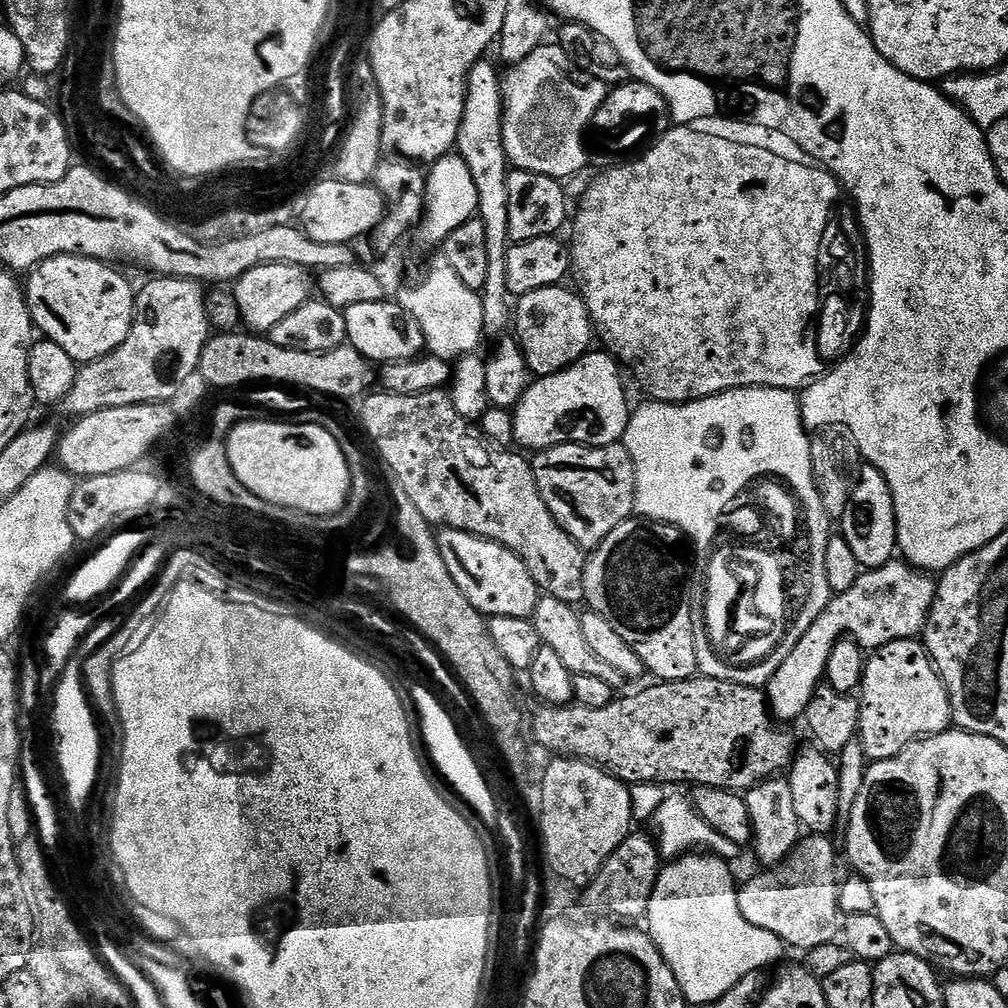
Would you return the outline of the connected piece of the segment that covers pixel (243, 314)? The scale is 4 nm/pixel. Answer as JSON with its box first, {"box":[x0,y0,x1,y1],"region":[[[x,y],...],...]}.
{"box":[234,264,314,334],"region":[[[259,264],[254,270],[246,270],[234,281],[236,311],[243,323],[248,324],[247,331],[252,334],[266,334],[286,314],[294,314],[313,295],[314,284],[308,281],[309,269],[299,268],[293,264]]]}

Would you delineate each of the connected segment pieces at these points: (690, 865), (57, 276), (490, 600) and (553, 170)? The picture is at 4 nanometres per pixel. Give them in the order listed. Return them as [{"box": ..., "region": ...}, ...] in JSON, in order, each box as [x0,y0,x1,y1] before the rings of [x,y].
[{"box":[646,854,786,1006],"region":[[[687,854],[681,856],[679,859],[673,859],[667,866],[661,867],[660,877],[654,886],[654,894],[648,903],[648,914],[646,917],[646,923],[648,923],[648,925],[646,925],[646,931],[658,946],[662,958],[666,958],[670,970],[674,970],[674,978],[678,978],[682,994],[689,1005],[695,1004],[695,1006],[701,1006],[704,1003],[714,1002],[716,999],[722,998],[728,990],[738,985],[738,982],[742,981],[742,978],[751,972],[767,970],[766,968],[770,967],[771,964],[777,963],[776,965],[779,965],[781,963],[779,960],[783,958],[784,952],[786,952],[786,945],[783,941],[768,930],[762,930],[759,929],[758,926],[751,925],[750,922],[742,916],[742,912],[739,909],[738,884],[732,881],[732,872],[728,868],[731,868],[729,861],[711,854]]]},{"box":[26,256,136,365],"region":[[[55,256],[31,269],[26,276],[26,299],[33,325],[39,331],[41,328],[44,331],[41,333],[47,339],[62,346],[62,350],[66,350],[66,354],[70,354],[70,358],[81,365],[110,354],[130,332],[136,292],[134,285],[112,268],[115,267],[111,263],[89,256]]]},{"box":[435,527,542,621],"region":[[[441,527],[435,535],[450,578],[481,615],[485,618],[501,616],[531,621],[542,593],[534,578],[530,578],[526,562],[522,562],[518,554],[492,540],[483,540],[480,536],[457,528]]]},{"box":[500,42,609,180],"region":[[[545,42],[527,56],[522,62],[511,65],[503,73],[500,90],[504,99],[504,117],[502,117],[502,142],[508,155],[509,165],[522,172],[533,172],[562,180],[567,175],[585,171],[588,156],[584,153],[584,127],[587,129],[592,116],[602,106],[608,96],[609,85],[604,85],[596,76],[584,76],[576,80],[574,65],[559,43]]]}]

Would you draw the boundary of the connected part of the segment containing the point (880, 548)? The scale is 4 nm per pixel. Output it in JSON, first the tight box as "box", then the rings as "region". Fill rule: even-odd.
{"box":[838,462,898,569],"region":[[[864,462],[859,465],[852,486],[852,497],[848,499],[846,514],[838,521],[838,528],[850,550],[858,557],[861,569],[881,568],[897,555],[898,530],[894,498],[886,478],[875,464]]]}

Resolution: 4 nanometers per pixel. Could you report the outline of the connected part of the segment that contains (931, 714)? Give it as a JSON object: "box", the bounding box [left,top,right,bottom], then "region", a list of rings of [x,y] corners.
{"box":[858,638,953,762],"region":[[[916,638],[895,640],[875,649],[867,657],[858,699],[858,739],[872,762],[894,758],[906,745],[923,740],[925,736],[937,736],[953,727],[952,707],[946,686],[936,673],[928,651]]]}

